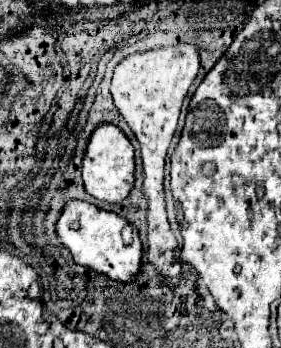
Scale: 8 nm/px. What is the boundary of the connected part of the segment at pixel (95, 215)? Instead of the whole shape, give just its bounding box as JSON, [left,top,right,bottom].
[56,199,142,281]

